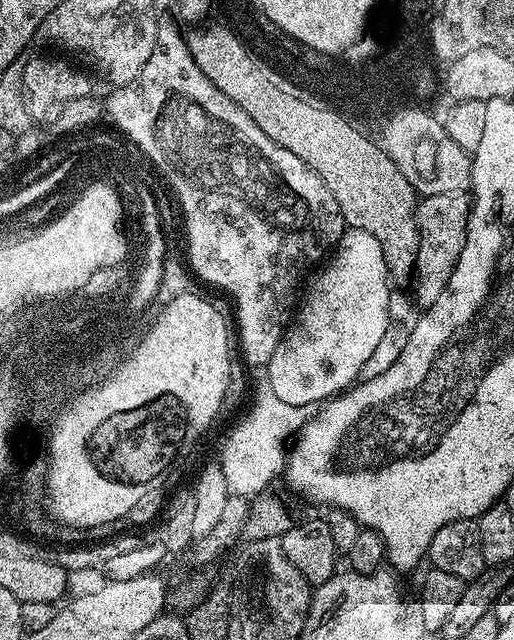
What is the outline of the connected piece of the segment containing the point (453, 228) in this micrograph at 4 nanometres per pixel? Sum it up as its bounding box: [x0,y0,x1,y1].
[413,194,471,307]

